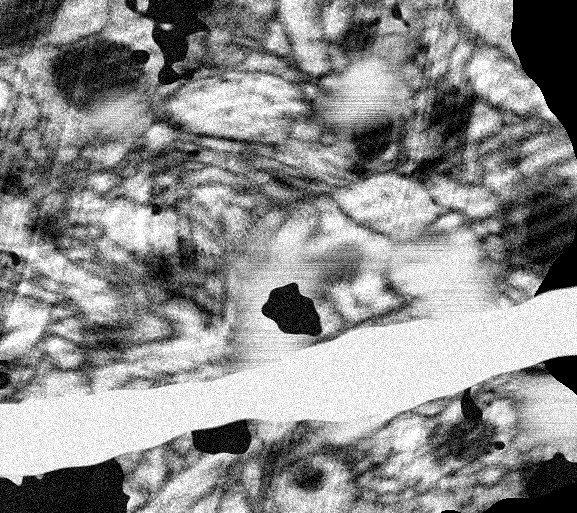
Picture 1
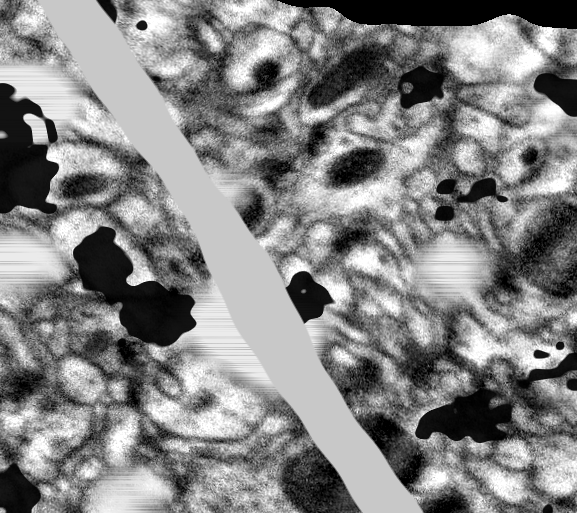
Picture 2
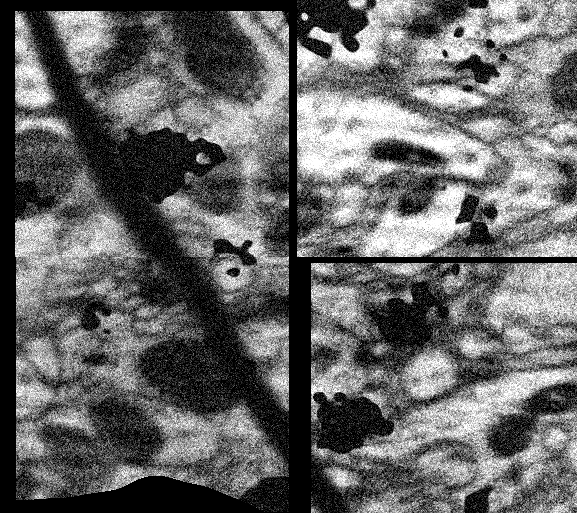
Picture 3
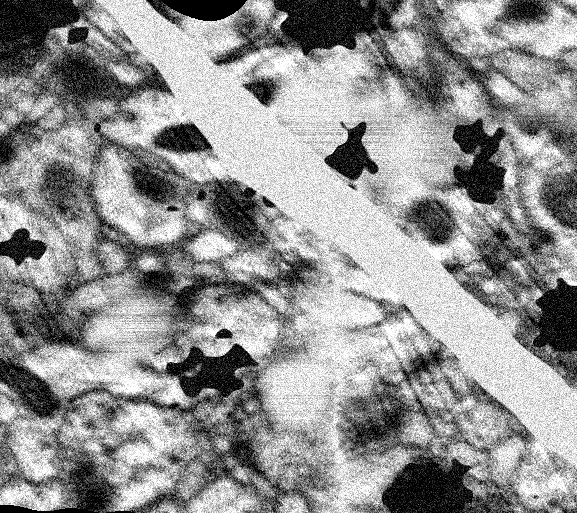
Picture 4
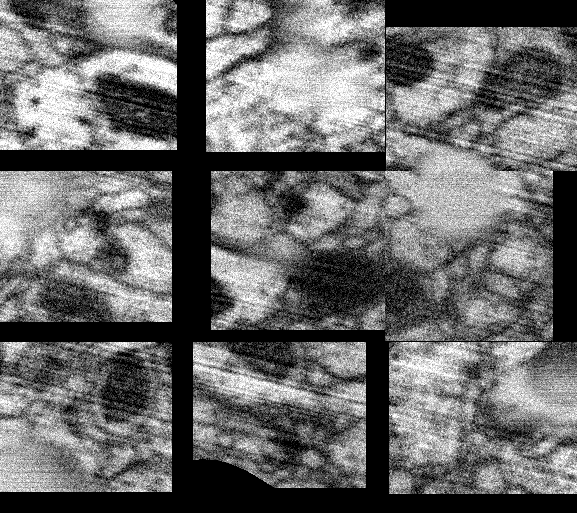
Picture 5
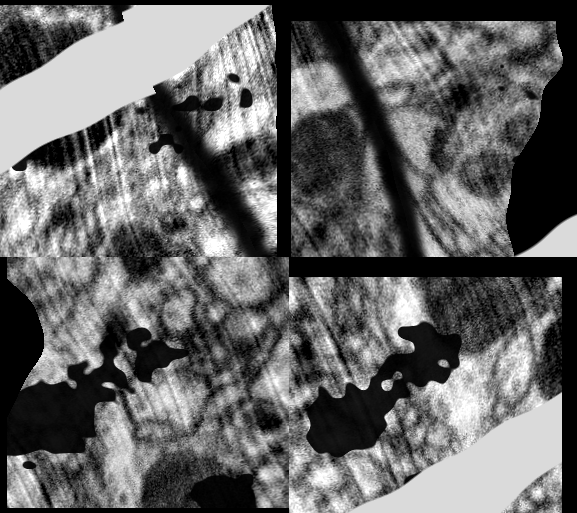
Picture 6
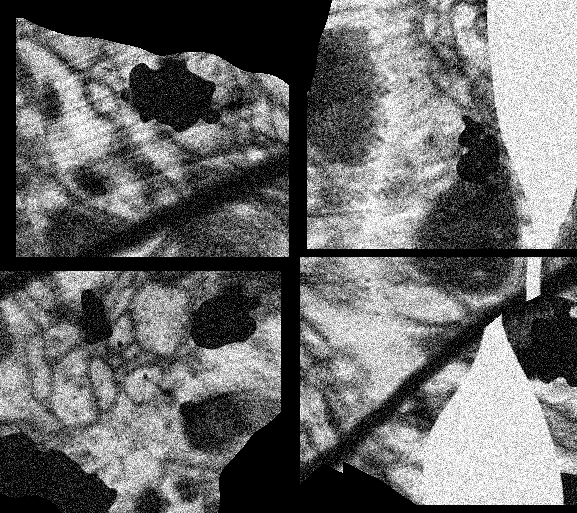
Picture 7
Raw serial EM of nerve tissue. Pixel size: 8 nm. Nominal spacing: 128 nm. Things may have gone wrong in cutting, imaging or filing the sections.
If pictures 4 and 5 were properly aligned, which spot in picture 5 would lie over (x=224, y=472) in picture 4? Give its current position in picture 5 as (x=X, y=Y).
(x=318, y=478)

